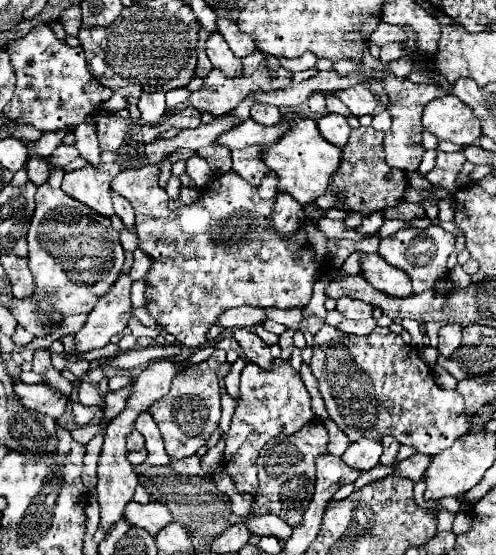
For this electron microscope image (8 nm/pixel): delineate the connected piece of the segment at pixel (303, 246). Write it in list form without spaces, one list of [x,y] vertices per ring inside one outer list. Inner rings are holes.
[[[145,165],[141,169],[125,169],[111,181],[111,187],[121,193],[135,209],[139,247],[155,259],[155,249],[159,249],[159,259],[149,269],[147,283],[147,309],[151,317],[163,325],[179,343],[187,347],[201,347],[205,343],[207,329],[217,321],[217,317],[233,307],[277,307],[293,309],[297,305],[307,305],[311,299],[311,289],[315,281],[323,277],[329,267],[327,261],[327,235],[315,225],[305,223],[291,237],[279,237],[271,229],[273,205],[277,195],[279,179],[275,173],[267,173],[259,187],[253,187],[235,171],[227,171],[203,189],[201,197],[187,207],[177,211],[167,209],[165,191],[157,185],[159,169],[155,165]],[[247,213],[259,213],[257,225],[249,225]]]

